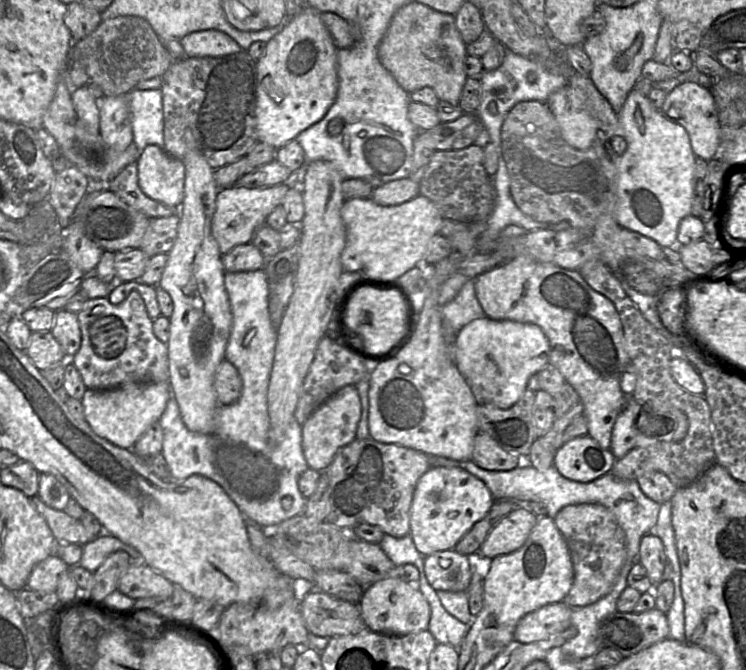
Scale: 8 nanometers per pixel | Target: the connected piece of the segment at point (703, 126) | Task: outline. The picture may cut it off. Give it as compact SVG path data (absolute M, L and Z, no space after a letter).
M685 81L667 94L660 111L668 120L685 128L696 157L709 161L718 156L721 132L715 100L708 88L694 81Z

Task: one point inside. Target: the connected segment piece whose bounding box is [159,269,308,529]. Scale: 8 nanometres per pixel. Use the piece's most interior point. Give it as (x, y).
(236, 455)

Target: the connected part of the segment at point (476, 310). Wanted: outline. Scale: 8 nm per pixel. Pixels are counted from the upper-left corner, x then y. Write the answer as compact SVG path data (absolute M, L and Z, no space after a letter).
M468 279L455 298L441 306L442 315L447 324L459 331L470 322L486 317L476 298L474 279Z

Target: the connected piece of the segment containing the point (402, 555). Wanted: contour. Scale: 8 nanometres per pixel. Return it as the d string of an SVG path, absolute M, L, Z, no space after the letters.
M385 534L378 545L395 567L411 564L418 569L419 574L424 574L424 556L416 549L410 535L395 538Z

